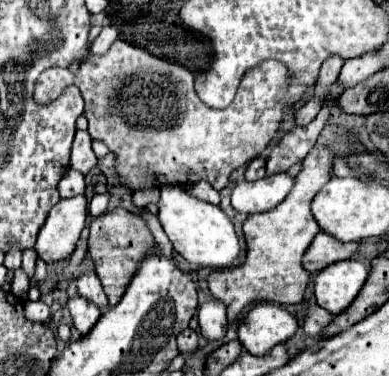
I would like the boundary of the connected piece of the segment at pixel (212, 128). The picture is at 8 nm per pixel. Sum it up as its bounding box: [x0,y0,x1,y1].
[34,39,292,191]

